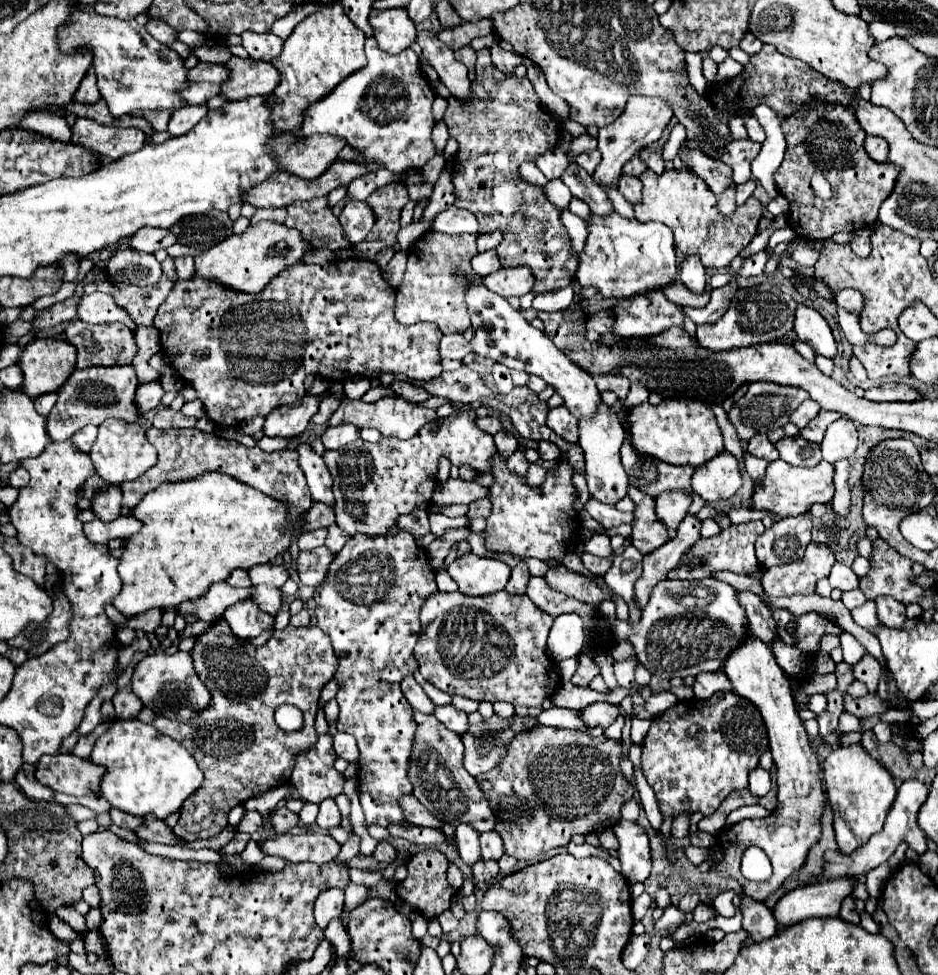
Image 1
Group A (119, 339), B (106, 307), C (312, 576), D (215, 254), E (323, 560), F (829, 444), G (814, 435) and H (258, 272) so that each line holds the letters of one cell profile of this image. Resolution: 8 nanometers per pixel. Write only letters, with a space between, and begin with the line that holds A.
A
B
C E
D H
F
G

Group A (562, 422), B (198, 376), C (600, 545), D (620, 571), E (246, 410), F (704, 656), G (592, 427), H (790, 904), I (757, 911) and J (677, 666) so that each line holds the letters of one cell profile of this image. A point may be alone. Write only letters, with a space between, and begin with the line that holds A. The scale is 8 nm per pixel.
A
B E
C
D
F J
G
H
I

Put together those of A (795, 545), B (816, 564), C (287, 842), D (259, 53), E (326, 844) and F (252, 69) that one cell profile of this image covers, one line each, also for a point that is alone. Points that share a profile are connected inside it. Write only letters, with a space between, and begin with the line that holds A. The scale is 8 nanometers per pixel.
A
B
C E
D
F

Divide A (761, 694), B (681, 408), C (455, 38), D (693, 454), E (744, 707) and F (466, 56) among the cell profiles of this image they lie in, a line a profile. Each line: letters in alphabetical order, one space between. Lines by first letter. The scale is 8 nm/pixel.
A
B D
C
E
F

